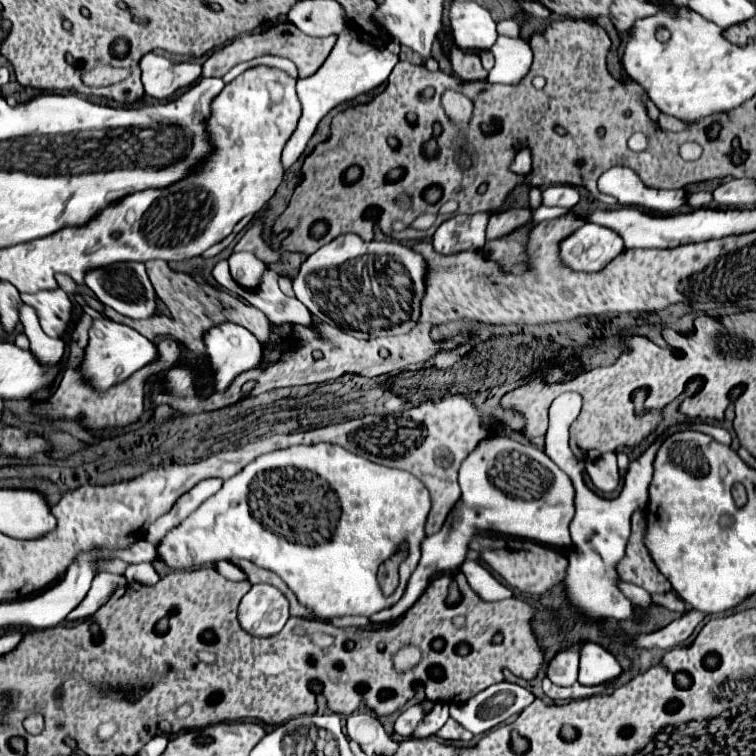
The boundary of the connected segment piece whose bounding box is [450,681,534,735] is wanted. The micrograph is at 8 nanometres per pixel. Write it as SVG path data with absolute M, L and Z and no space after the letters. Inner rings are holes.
M496 683L480 691L466 703L452 703L450 717L474 735L482 735L508 717L521 713L534 695L514 683ZM466 705L466 707L464 707Z

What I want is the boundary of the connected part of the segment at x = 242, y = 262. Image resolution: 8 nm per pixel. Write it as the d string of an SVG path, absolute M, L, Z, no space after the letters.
M232 253L230 259L230 273L236 283L240 283L244 289L254 289L258 287L260 275L264 271L264 263L258 261L252 253Z

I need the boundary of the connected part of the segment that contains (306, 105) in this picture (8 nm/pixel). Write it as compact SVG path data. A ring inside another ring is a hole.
M346 27L338 35L338 41L336 41L332 53L328 55L328 59L324 61L324 65L312 77L298 79L296 93L302 103L302 117L298 121L296 131L292 133L292 137L288 139L288 143L284 147L284 153L282 153L284 169L288 169L302 155L302 151L308 145L308 139L316 133L316 127L326 117L326 113L330 113L336 105L350 101L356 95L368 93L374 87L378 87L380 83L384 83L396 63L398 63L398 57L394 53L390 53L386 47L378 49L370 43L364 43L358 39L358 35L350 27Z

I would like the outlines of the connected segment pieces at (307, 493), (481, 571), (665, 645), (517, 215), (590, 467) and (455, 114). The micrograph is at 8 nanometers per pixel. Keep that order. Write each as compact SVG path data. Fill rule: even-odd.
M330 443L296 445L262 455L238 475L226 479L216 495L206 499L182 525L174 527L160 541L158 553L160 559L174 569L196 569L230 557L248 559L280 575L296 593L298 601L310 607L318 619L326 621L342 615L368 617L392 607L402 597L408 577L420 563L420 545L426 537L424 525L430 509L432 501L426 485L408 471L372 463ZM318 515L330 523L318 523ZM402 543L408 543L408 557L400 563L400 585L392 595L384 595L378 583L378 567L390 559Z
M466 561L460 571L466 575L470 587L484 601L494 602L512 597L512 589L502 585L482 563Z
M690 611L684 613L680 619L674 619L668 627L650 633L650 635L638 635L632 637L632 645L640 647L640 649L670 649L678 643L682 643L684 639L688 639L692 635L692 631L696 629L696 625L706 617L706 613L700 611Z
M506 209L506 211L496 211L490 215L486 237L500 237L506 233L512 233L516 227L526 223L530 219L530 209Z
M604 453L598 459L586 461L586 473L590 475L596 489L610 493L618 487L620 475L616 467L616 453Z
M446 91L442 95L442 105L452 121L456 119L458 123L464 123L464 125L468 123L470 115L472 115L472 107L474 107L472 101L458 91Z

